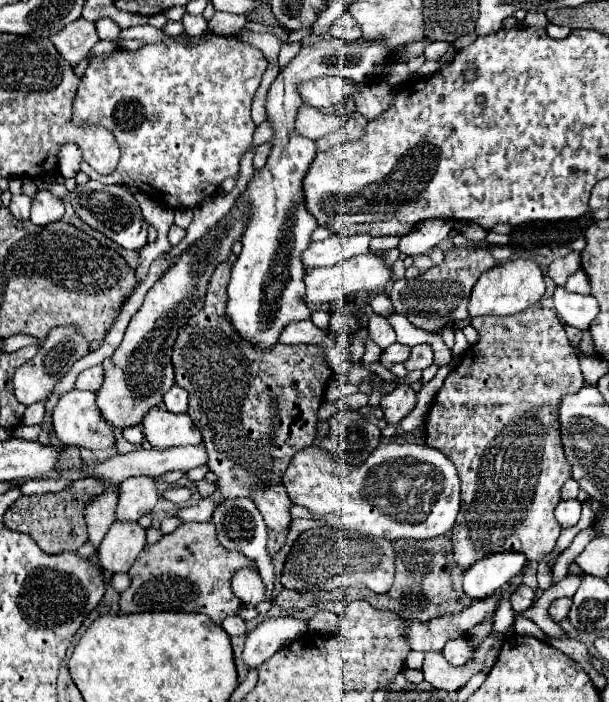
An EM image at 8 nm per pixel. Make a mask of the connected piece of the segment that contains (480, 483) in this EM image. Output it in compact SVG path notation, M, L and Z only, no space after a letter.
M535 304L535 306L523 310L523 312L515 314L515 316L505 316L505 318L481 316L481 318L475 318L471 324L481 332L481 338L479 338L479 342L475 346L471 346L461 356L461 362L457 364L457 368L447 376L445 384L441 386L441 390L437 392L437 396L435 396L433 404L431 404L429 416L425 420L425 432L427 432L425 444L431 446L431 448L441 450L455 464L455 468L459 472L459 478L461 478L461 510L459 510L455 526L451 530L453 562L461 570L461 574L465 574L465 570L469 570L469 564L481 560L481 556L491 556L493 552L521 552L521 554L525 554L527 560L539 562L555 548L559 532L561 532L561 526L557 526L553 510L559 504L561 486L565 484L565 480L571 478L571 468L569 468L569 464L567 464L567 460L563 456L559 428L557 428L557 406L559 406L559 398L563 394L577 392L585 384L581 368L579 368L579 360L573 354L573 348L571 348L571 344L567 340L565 328L563 328L563 324L559 322L559 318L557 318L557 314L553 310L543 308L541 304Z

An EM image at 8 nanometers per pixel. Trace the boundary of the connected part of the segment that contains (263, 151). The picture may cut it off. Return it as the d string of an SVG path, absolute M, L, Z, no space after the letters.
M267 142L267 144L257 146L257 150L255 150L255 155L253 158L254 168L263 168L263 164L265 164L265 160L267 160L269 152L271 152L271 144L269 144L269 142Z

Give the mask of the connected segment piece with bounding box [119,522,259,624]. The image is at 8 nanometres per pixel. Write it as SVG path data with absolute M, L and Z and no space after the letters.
M211 522L181 524L175 532L165 534L157 544L147 544L129 570L131 586L119 596L119 610L125 614L173 610L173 612L201 612L215 624L229 616L237 616L241 600L231 590L231 578L237 568L257 568L255 560L239 552L225 550L215 536Z

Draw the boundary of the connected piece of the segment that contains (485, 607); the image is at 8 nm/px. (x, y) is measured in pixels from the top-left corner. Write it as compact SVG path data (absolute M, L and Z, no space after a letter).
M497 592L491 598L485 598L481 602L473 602L461 612L455 614L443 614L441 618L433 618L431 622L411 622L409 640L411 648L419 652L441 652L447 640L455 640L461 636L467 636L471 628L481 624L487 616L495 612L495 608L501 604L501 592Z

